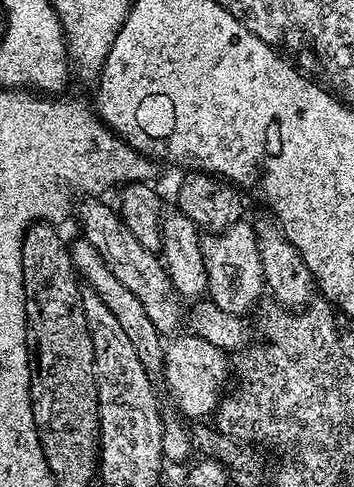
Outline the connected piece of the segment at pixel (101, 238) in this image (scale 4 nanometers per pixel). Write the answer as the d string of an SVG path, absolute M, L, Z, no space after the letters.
M88 196L84 198L85 202L81 206L79 203L78 214L80 210L80 222L84 225L83 241L94 244L102 260L106 260L110 272L114 272L114 277L129 292L134 292L134 296L138 296L146 316L150 316L150 324L154 324L154 328L159 330L161 335L168 336L179 331L186 310L180 307L182 299L172 289L172 281L164 268L163 261L153 251L144 250L142 244L138 244L138 239L134 237L134 232L130 232L130 228L126 228L126 224L120 221L119 213L98 199L96 196Z

